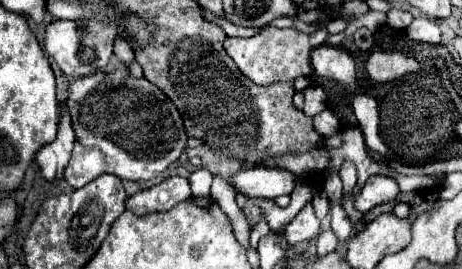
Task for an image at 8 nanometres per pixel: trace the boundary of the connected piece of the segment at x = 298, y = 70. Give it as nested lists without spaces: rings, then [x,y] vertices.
[[[265,26],[259,34],[251,38],[225,38],[225,52],[233,58],[237,68],[259,86],[271,86],[277,82],[291,82],[297,76],[311,74],[311,50],[309,34],[297,32],[293,28]]]

